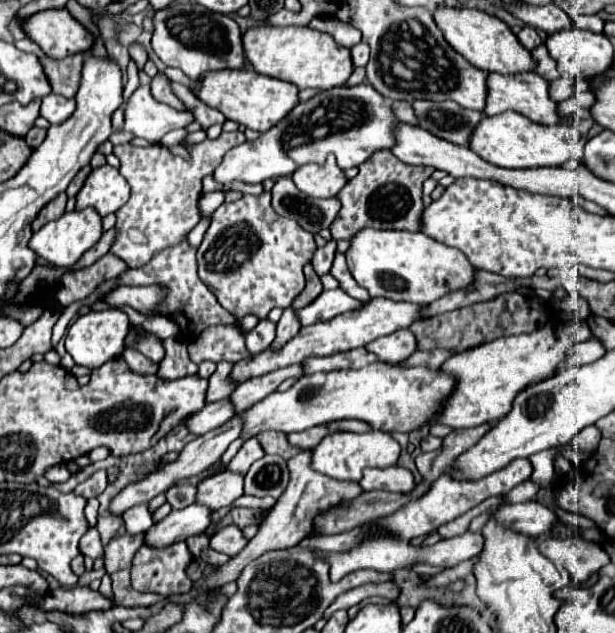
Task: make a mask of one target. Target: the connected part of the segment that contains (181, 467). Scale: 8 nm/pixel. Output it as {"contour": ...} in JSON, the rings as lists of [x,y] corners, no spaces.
{"contour":[[[236,413],[236,415],[234,415],[230,421],[226,421],[222,427],[216,427],[216,429],[212,429],[210,433],[196,437],[194,441],[190,441],[190,443],[182,449],[180,457],[178,457],[174,463],[168,463],[164,469],[152,473],[148,479],[144,479],[144,481],[140,481],[140,483],[134,483],[134,485],[128,485],[124,491],[120,491],[120,493],[114,497],[114,501],[110,503],[110,511],[122,515],[128,507],[132,507],[132,505],[136,505],[136,503],[148,503],[148,501],[150,501],[152,497],[156,497],[158,493],[162,493],[162,491],[170,489],[172,485],[176,485],[176,481],[188,479],[188,477],[192,477],[192,475],[202,475],[208,467],[212,467],[216,461],[220,461],[220,457],[222,457],[222,453],[228,449],[228,445],[230,445],[234,439],[238,439],[238,437],[242,435],[242,427],[244,427],[244,425],[242,425],[242,417],[240,417],[240,413]]]}

